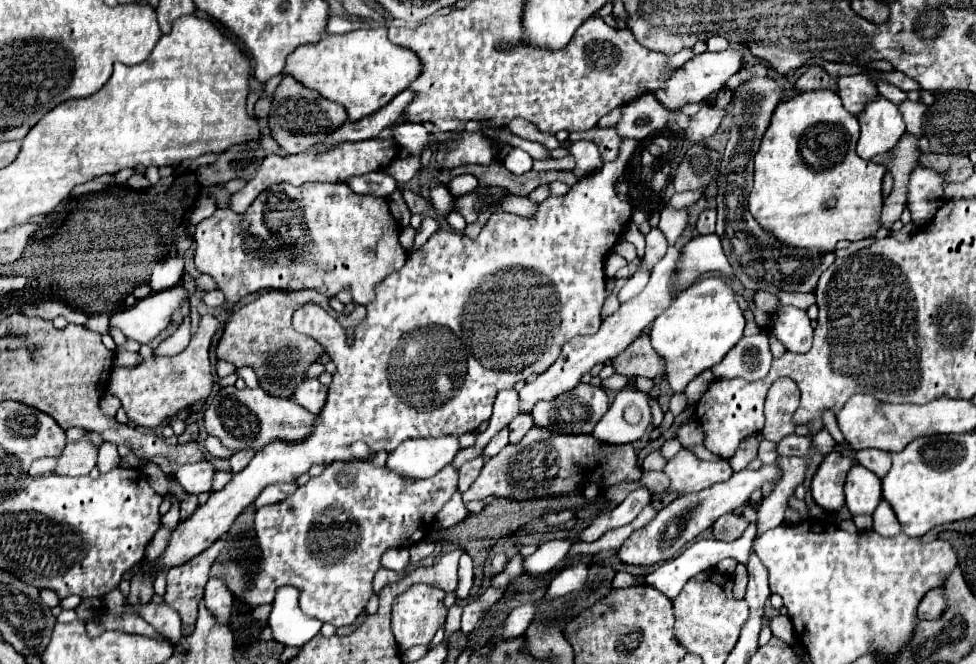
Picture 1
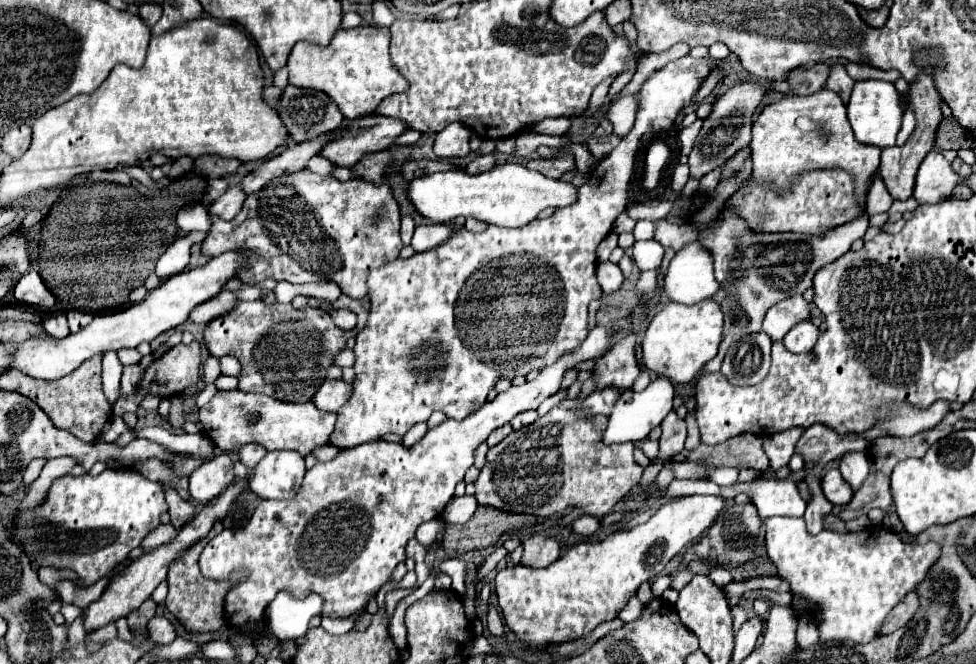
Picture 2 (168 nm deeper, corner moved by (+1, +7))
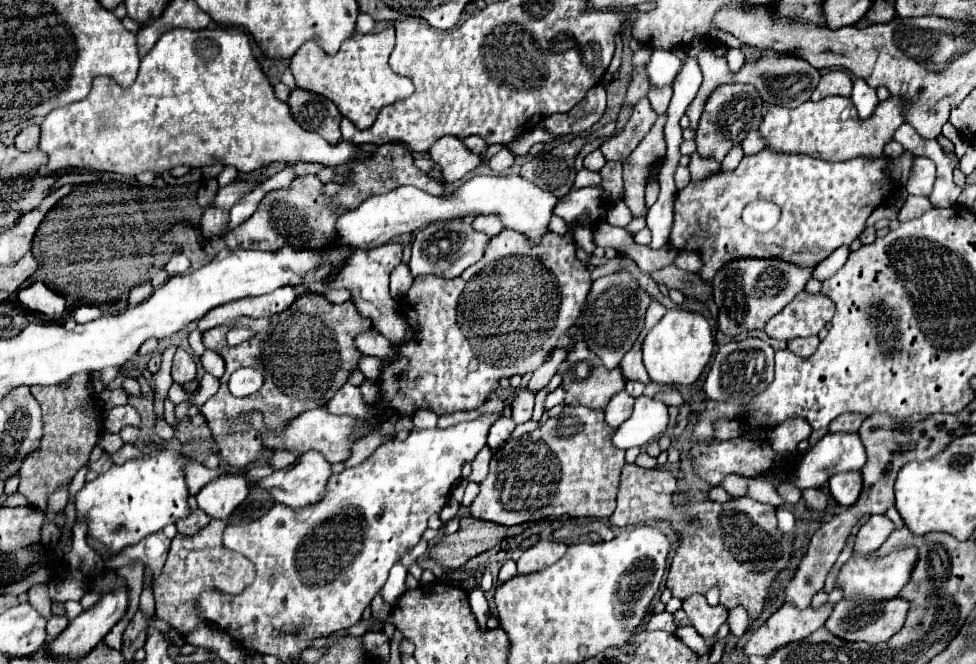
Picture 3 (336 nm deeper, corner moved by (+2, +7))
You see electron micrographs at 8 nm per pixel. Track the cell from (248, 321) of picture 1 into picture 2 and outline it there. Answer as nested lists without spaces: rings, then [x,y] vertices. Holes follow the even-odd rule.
[[[339,297],[335,309],[351,309],[357,315],[357,327],[351,331],[341,331],[335,327],[331,315],[321,307],[295,309],[293,305],[265,305],[257,301],[239,301],[237,307],[223,317],[207,323],[203,341],[211,355],[223,357],[233,355],[241,363],[239,373],[239,391],[247,393],[265,393],[273,399],[287,403],[305,403],[311,401],[319,383],[327,379],[327,371],[333,365],[337,353],[347,345],[349,337],[355,337],[367,323],[369,299],[353,301],[349,297]]]

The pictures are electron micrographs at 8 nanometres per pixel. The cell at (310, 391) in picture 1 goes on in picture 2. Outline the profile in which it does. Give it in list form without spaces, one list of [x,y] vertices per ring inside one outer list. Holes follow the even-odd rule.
[[[323,381],[323,385],[319,387],[319,391],[313,397],[315,407],[319,407],[321,411],[339,411],[339,407],[343,407],[347,403],[347,399],[351,397],[351,383],[345,381]]]

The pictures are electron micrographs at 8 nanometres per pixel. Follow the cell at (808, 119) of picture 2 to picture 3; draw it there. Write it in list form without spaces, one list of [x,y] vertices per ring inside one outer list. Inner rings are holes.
[[[826,97],[820,101],[806,101],[796,109],[774,105],[760,123],[760,135],[766,141],[766,147],[776,153],[794,153],[794,155],[810,155],[822,161],[848,161],[856,157],[880,159],[884,151],[884,143],[892,139],[894,131],[904,123],[902,119],[902,103],[900,99],[886,99],[882,107],[862,123],[858,115],[854,115],[854,105],[848,97]]]

